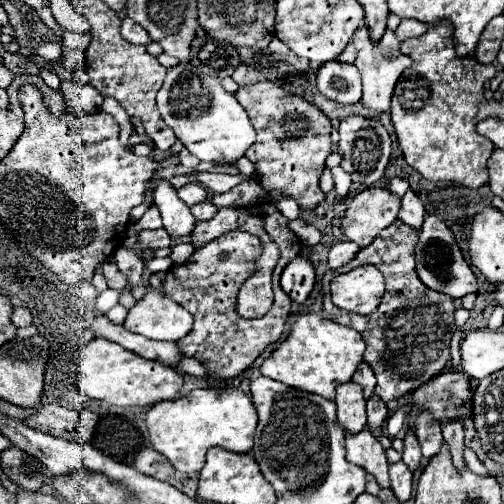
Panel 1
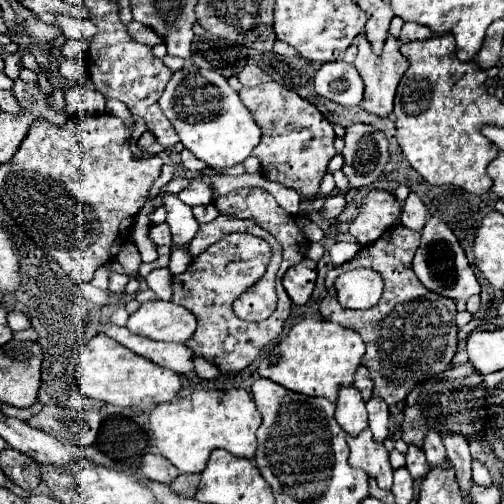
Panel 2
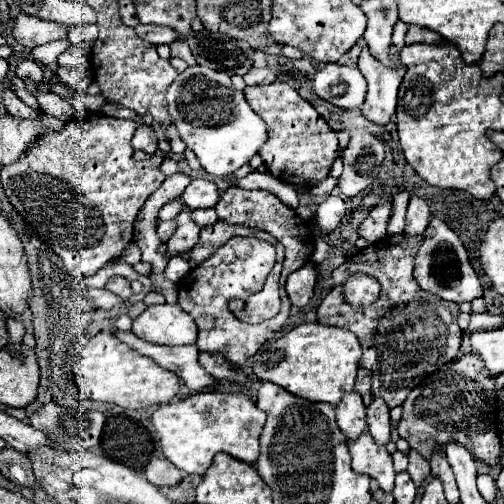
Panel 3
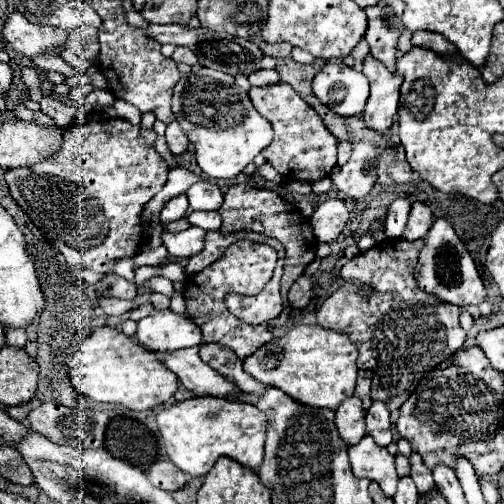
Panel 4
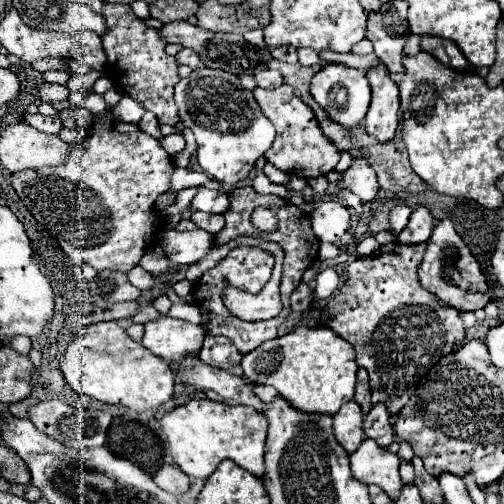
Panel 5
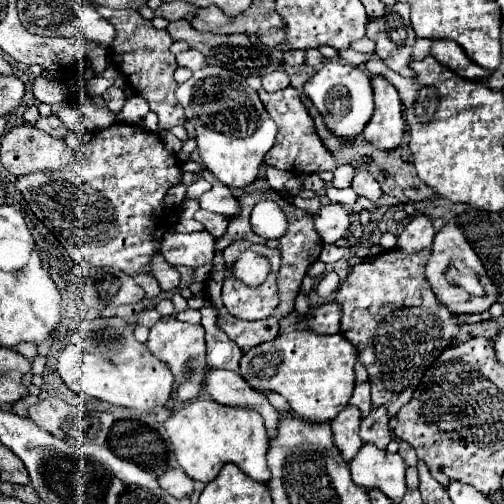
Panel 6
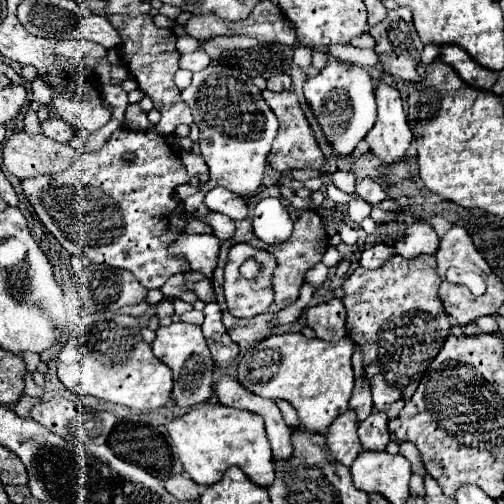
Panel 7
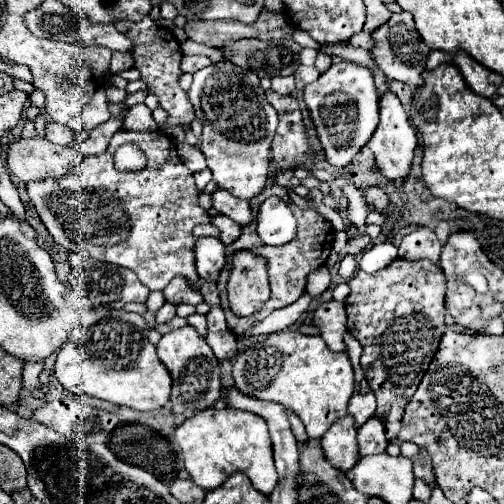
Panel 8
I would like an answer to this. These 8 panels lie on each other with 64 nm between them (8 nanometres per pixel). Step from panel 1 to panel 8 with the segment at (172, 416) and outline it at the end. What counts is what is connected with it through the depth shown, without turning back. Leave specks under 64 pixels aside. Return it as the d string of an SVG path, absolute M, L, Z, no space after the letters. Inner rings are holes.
M206 408L176 426L174 438L182 448L190 478L204 490L218 488L236 470L244 472L260 492L266 492L266 496L276 486L278 476L274 470L268 426L264 424L264 418L252 412L234 408Z

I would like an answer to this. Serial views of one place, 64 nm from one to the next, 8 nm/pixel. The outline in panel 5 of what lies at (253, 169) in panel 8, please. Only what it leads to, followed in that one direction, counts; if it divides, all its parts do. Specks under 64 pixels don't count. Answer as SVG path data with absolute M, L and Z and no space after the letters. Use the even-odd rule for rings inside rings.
M212 68L194 70L176 84L176 106L184 128L192 130L198 150L196 158L204 174L224 184L244 180L256 160L274 142L274 124L260 112L250 90L240 86L238 76Z

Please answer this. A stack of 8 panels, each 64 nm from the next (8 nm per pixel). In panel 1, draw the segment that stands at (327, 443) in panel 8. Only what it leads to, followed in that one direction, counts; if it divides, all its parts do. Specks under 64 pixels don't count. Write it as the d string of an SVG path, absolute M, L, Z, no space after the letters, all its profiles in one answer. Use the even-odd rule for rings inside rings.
M338 384L334 402L338 406L338 420L350 434L358 434L366 428L366 400L358 384Z

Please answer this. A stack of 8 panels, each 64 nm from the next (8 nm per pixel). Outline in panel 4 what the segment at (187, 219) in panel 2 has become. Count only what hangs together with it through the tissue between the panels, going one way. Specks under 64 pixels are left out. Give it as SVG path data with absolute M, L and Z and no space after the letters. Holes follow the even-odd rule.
M190 226L184 232L162 234L162 242L168 248L170 258L176 258L176 260L190 258L196 252L200 252L200 248L204 246L204 230L198 226Z

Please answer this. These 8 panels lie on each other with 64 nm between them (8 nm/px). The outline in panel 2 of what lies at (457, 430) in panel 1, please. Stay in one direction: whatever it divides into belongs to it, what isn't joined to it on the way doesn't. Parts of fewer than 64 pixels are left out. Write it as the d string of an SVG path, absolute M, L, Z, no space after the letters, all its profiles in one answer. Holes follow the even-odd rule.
M452 432L452 434L444 434L444 446L448 452L448 460L454 464L460 490L466 496L470 490L470 478L472 478L472 472L470 472L472 458L470 458L468 442L460 432Z

